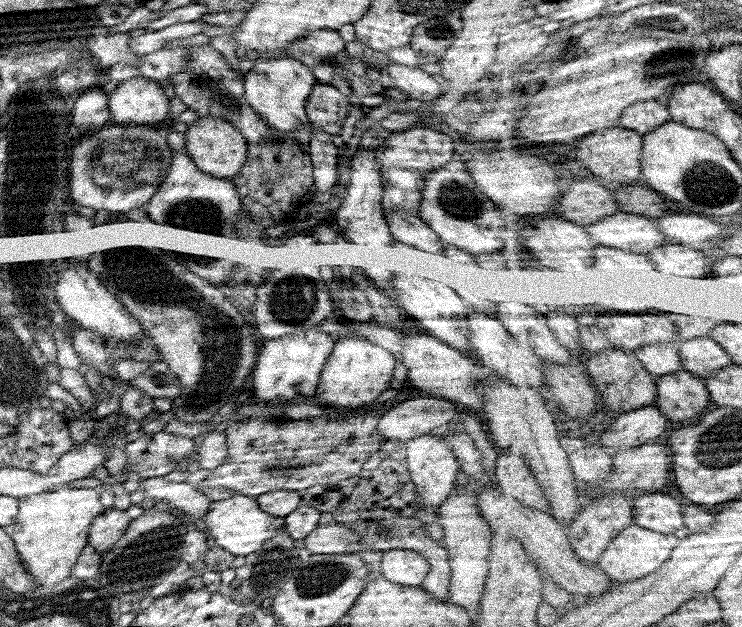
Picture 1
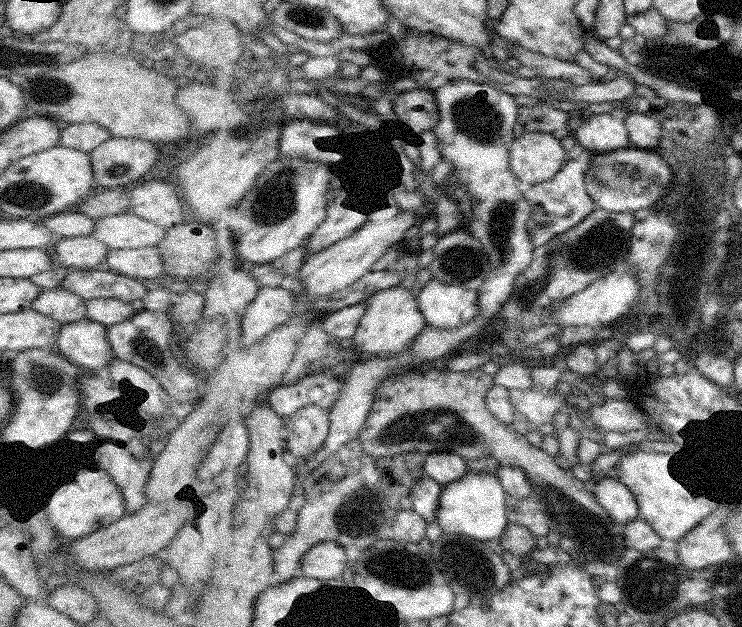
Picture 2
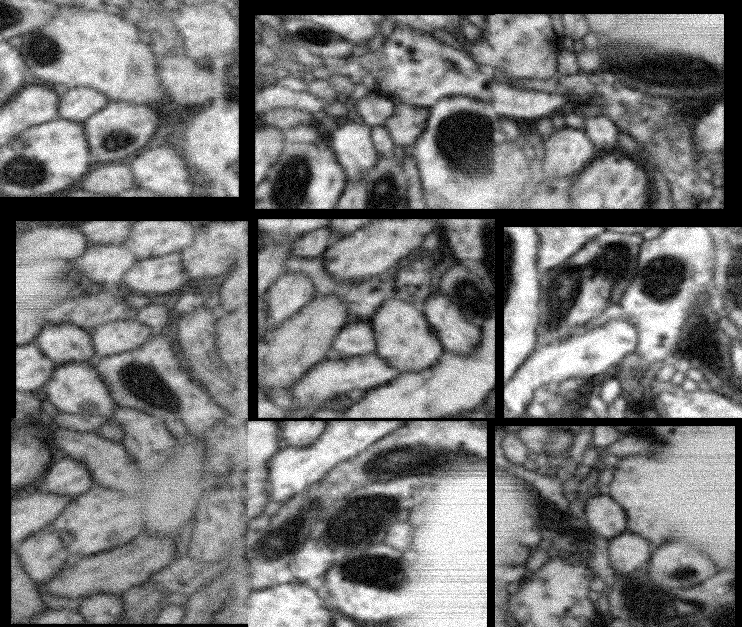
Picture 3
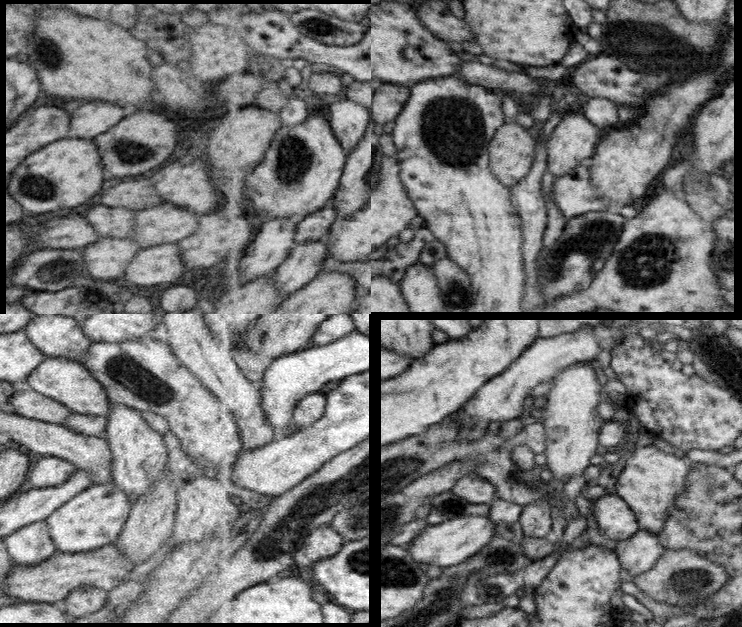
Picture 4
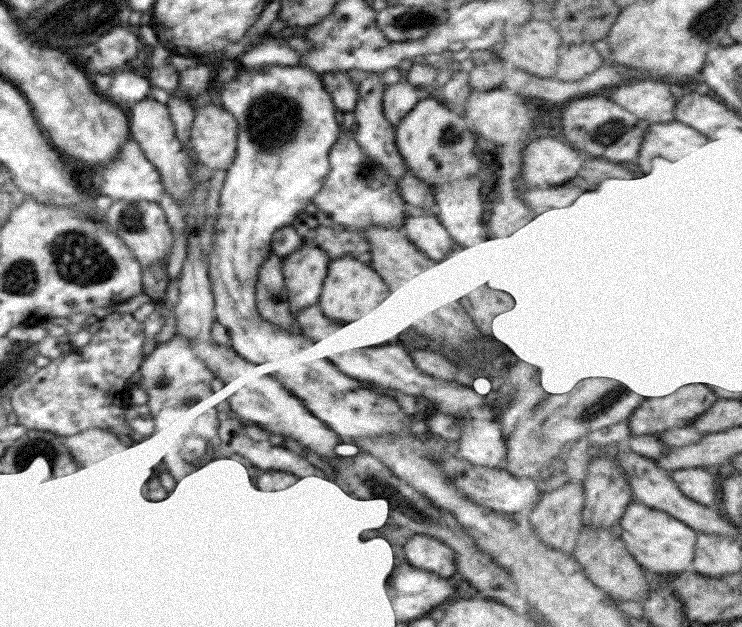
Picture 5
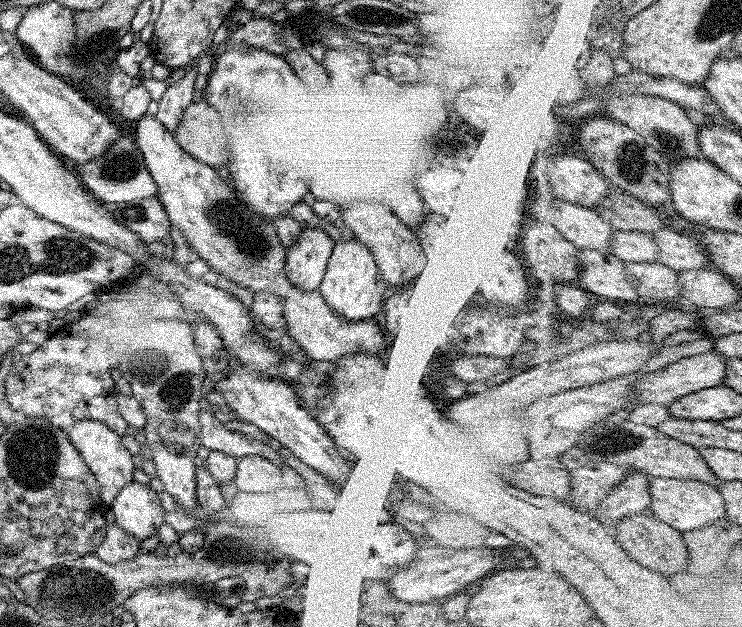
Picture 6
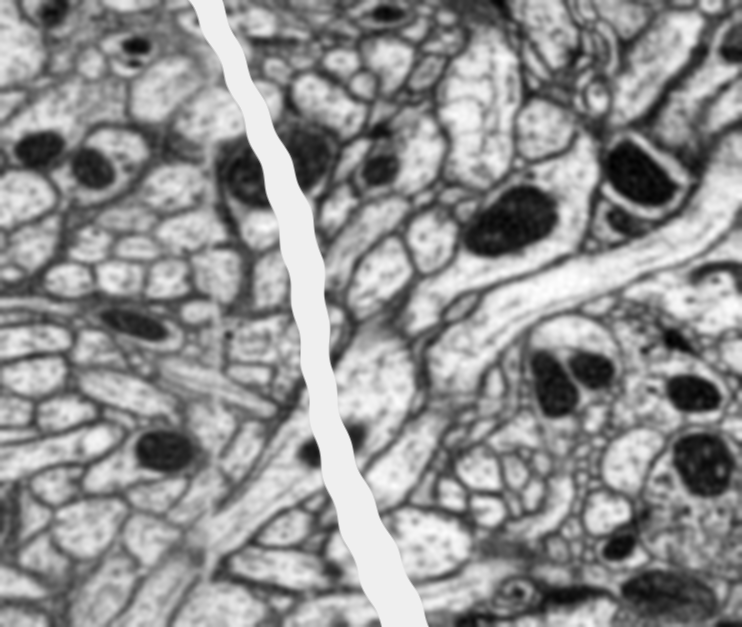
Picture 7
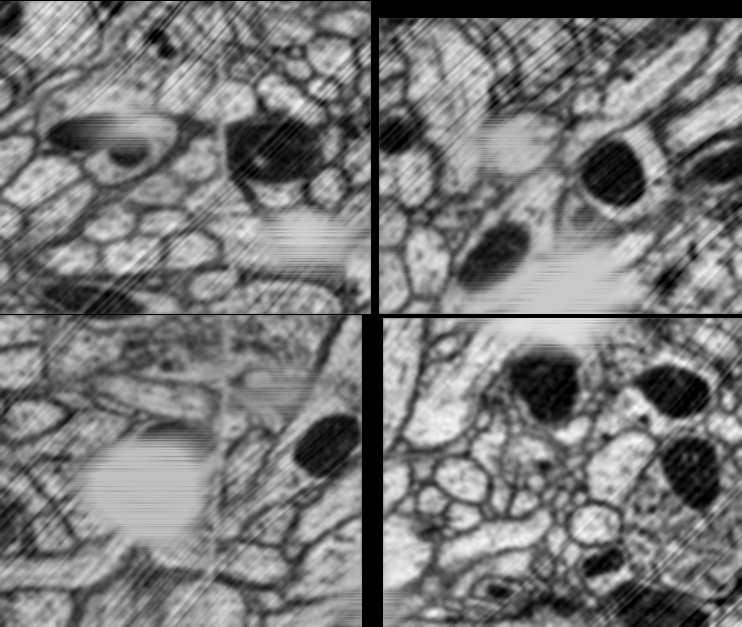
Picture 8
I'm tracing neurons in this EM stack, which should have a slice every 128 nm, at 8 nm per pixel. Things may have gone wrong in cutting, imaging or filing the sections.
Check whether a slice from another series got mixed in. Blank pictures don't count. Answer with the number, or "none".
none

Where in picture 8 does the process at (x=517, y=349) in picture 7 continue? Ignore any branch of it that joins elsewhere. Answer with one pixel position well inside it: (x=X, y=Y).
(x=487, y=446)

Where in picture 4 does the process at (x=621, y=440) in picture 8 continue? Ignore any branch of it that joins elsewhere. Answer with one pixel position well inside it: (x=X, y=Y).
(x=651, y=481)

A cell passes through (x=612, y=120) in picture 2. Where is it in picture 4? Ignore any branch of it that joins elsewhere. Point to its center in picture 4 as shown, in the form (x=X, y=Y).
(x=575, y=140)

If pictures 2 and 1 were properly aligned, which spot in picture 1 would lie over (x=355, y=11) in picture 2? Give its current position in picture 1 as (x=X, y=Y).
(x=388, y=19)

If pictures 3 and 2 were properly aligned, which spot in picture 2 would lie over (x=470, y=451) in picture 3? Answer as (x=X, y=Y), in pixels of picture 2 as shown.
(x=449, y=413)

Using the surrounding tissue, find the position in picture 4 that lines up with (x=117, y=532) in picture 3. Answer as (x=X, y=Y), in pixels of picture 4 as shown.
(x=103, y=532)

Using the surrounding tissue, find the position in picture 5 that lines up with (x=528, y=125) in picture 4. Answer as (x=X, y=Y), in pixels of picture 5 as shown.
(x=196, y=111)

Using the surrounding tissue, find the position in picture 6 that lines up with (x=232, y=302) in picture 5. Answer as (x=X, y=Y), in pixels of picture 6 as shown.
(x=231, y=299)

